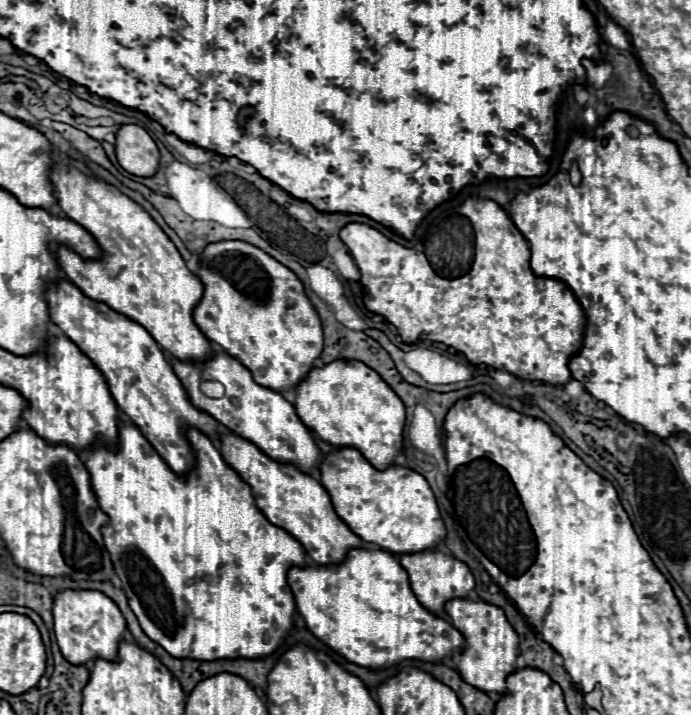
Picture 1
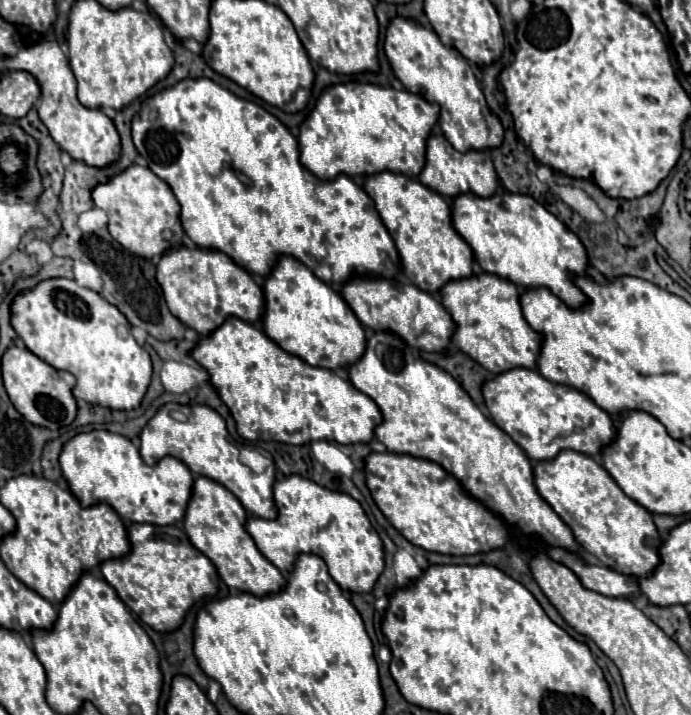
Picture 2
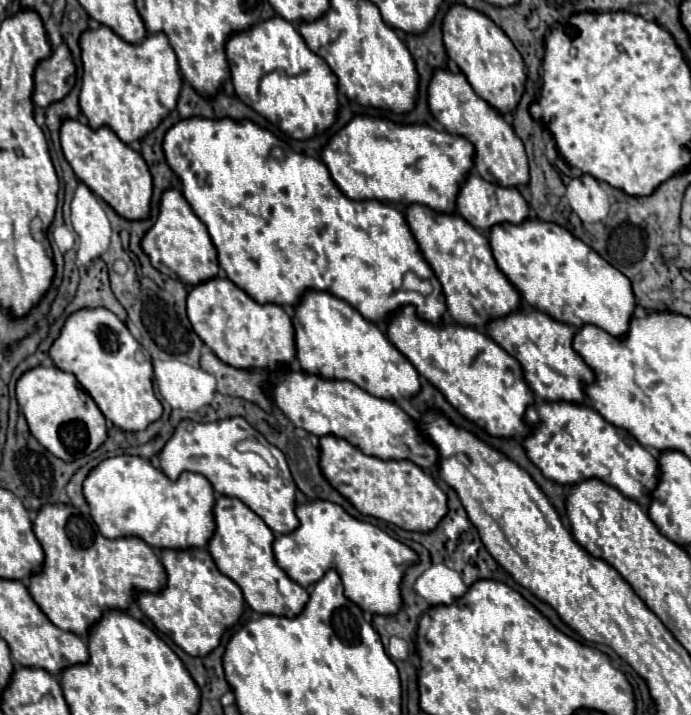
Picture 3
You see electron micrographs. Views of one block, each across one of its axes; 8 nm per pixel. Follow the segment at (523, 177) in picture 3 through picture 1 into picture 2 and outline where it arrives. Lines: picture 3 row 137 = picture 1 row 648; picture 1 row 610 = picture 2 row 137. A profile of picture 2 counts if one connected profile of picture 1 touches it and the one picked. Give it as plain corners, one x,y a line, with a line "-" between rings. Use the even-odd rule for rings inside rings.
394,18
386,32
384,50
396,78
406,86
406,90
422,92
422,96
426,96
430,104
434,102
440,106
438,126
442,128
446,140
458,152
492,150
502,144
504,138
502,122
486,106
484,94
480,90
478,78
470,62
464,56
460,56
458,50
444,46
436,36
436,32
408,18

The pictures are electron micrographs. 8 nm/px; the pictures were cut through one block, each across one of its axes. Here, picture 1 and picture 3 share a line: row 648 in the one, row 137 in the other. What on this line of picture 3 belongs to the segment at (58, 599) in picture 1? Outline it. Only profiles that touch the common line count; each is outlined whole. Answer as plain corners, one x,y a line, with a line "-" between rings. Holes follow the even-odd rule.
64,120
60,128
60,142
68,164
82,184
96,196
108,202
126,220
146,220
152,202
152,174
142,156
126,146
108,126
92,130
78,120

